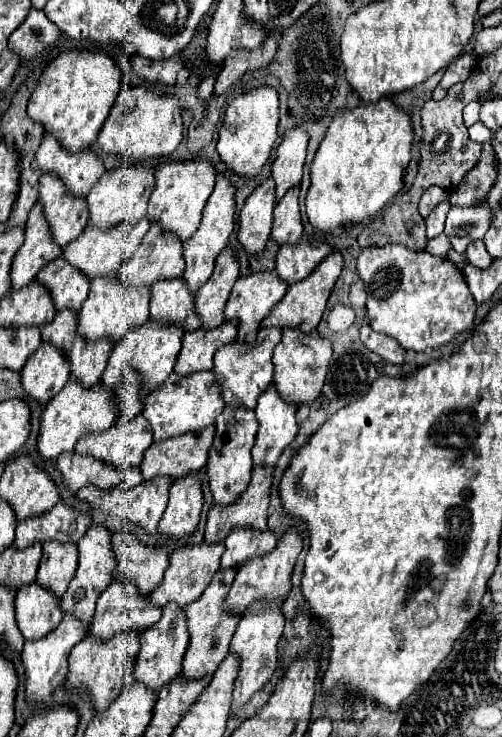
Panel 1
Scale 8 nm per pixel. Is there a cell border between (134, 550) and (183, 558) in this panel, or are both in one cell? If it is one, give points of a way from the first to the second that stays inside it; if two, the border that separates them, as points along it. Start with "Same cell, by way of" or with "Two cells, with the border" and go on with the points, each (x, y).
Two cells, with the border (149, 598), (149, 596), (153, 594), (154, 589), (157, 589), (162, 584), (164, 573), (166, 572), (166, 569), (169, 565), (169, 554), (171, 551)

